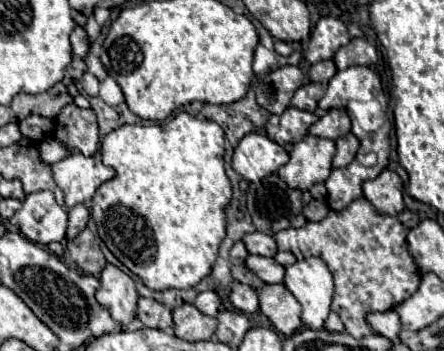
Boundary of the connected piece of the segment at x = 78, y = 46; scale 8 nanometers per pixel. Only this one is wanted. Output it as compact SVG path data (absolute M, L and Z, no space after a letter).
M77 25L71 33L71 45L73 45L73 53L79 55L79 57L85 57L87 51L89 51L89 39L87 39L87 33L81 25Z

